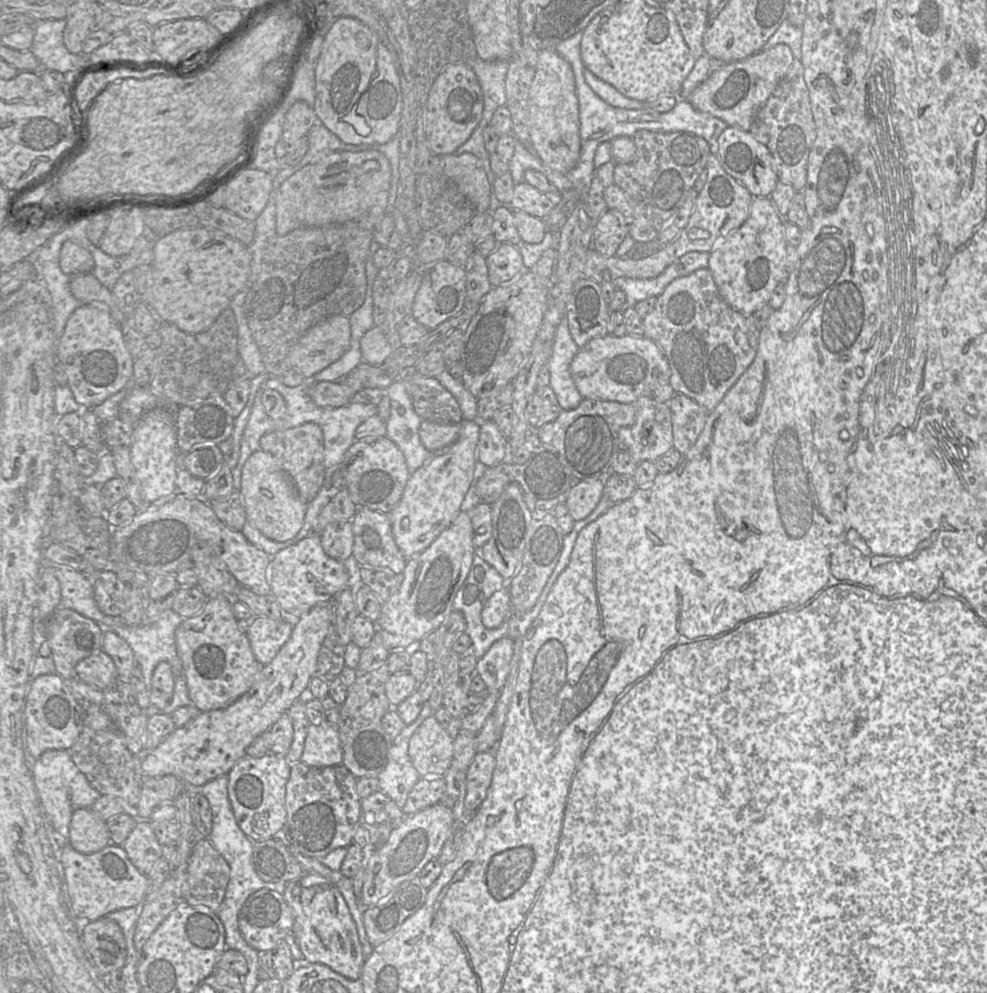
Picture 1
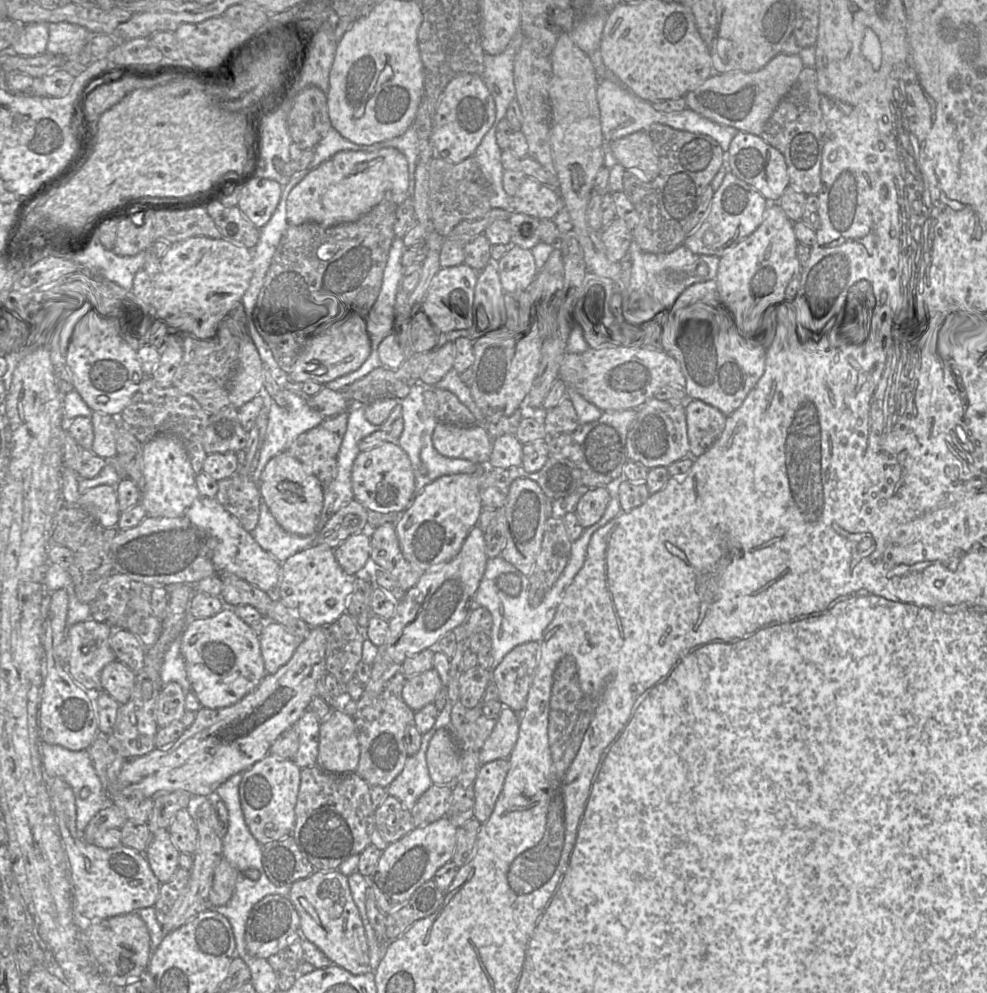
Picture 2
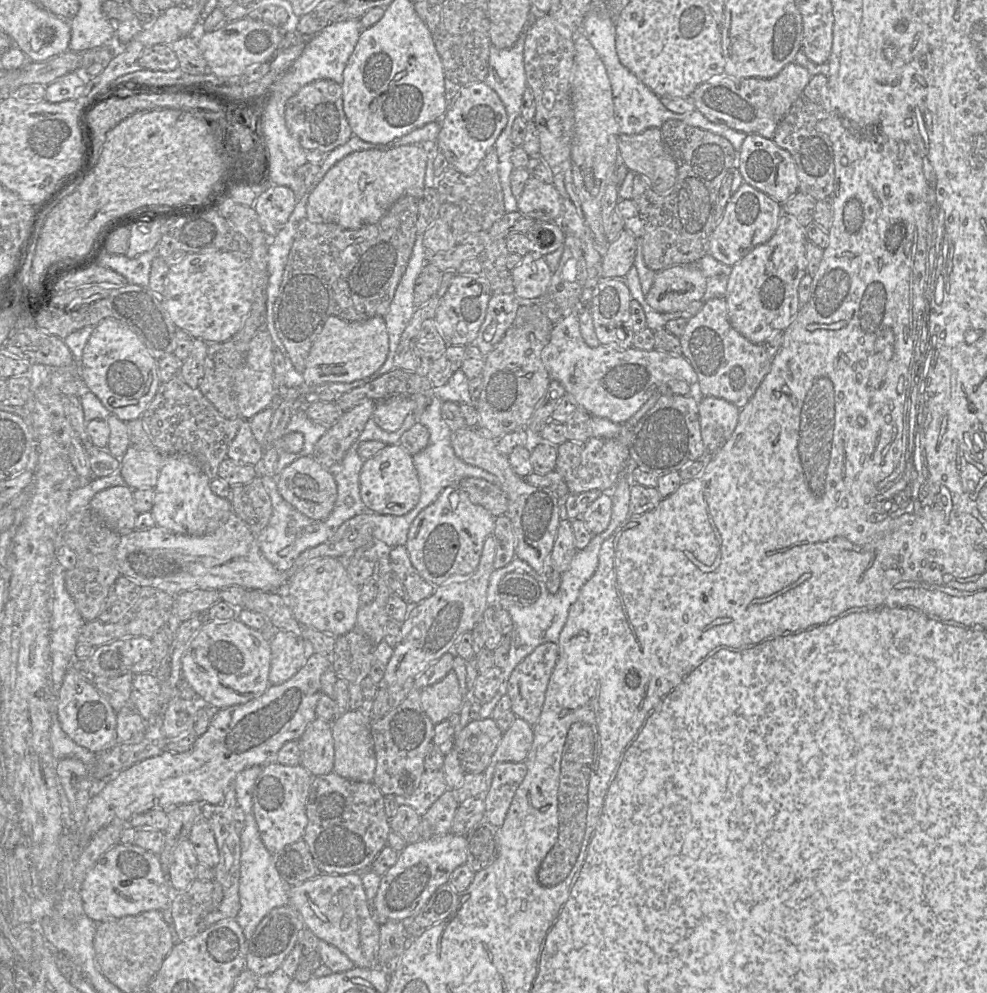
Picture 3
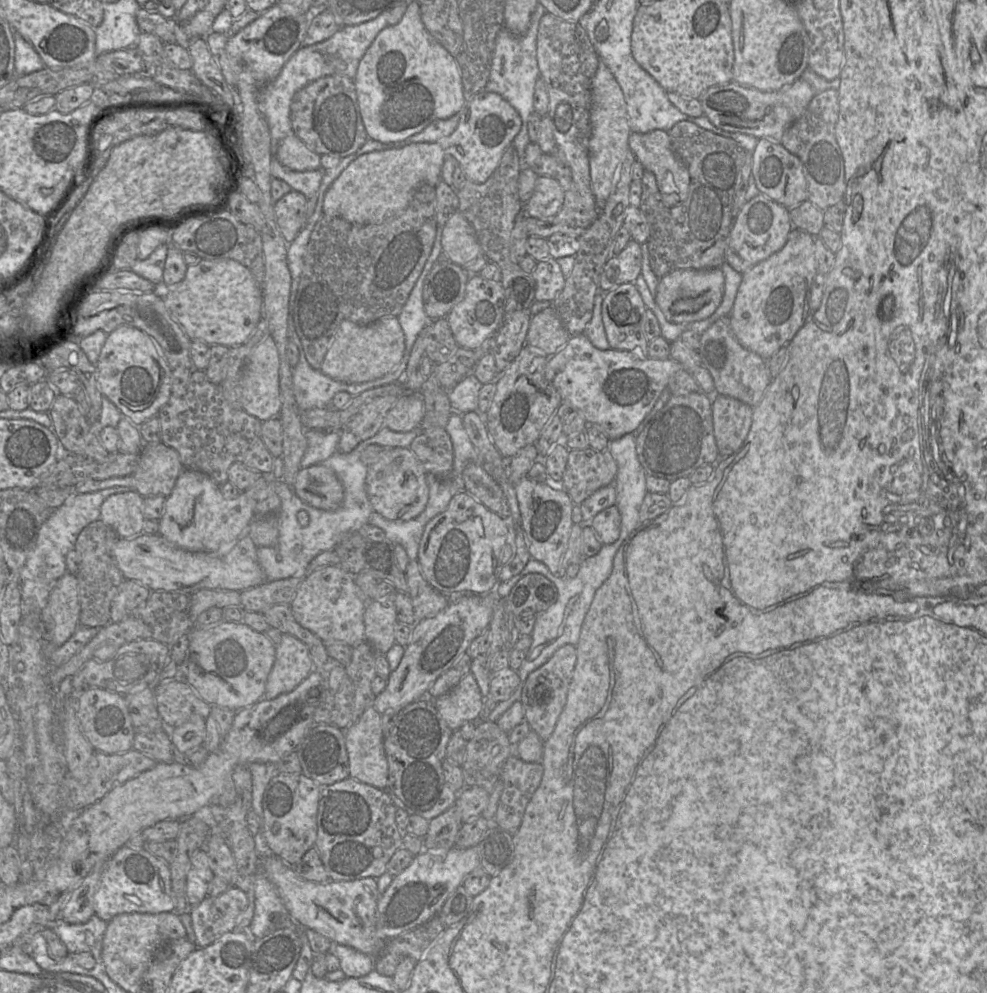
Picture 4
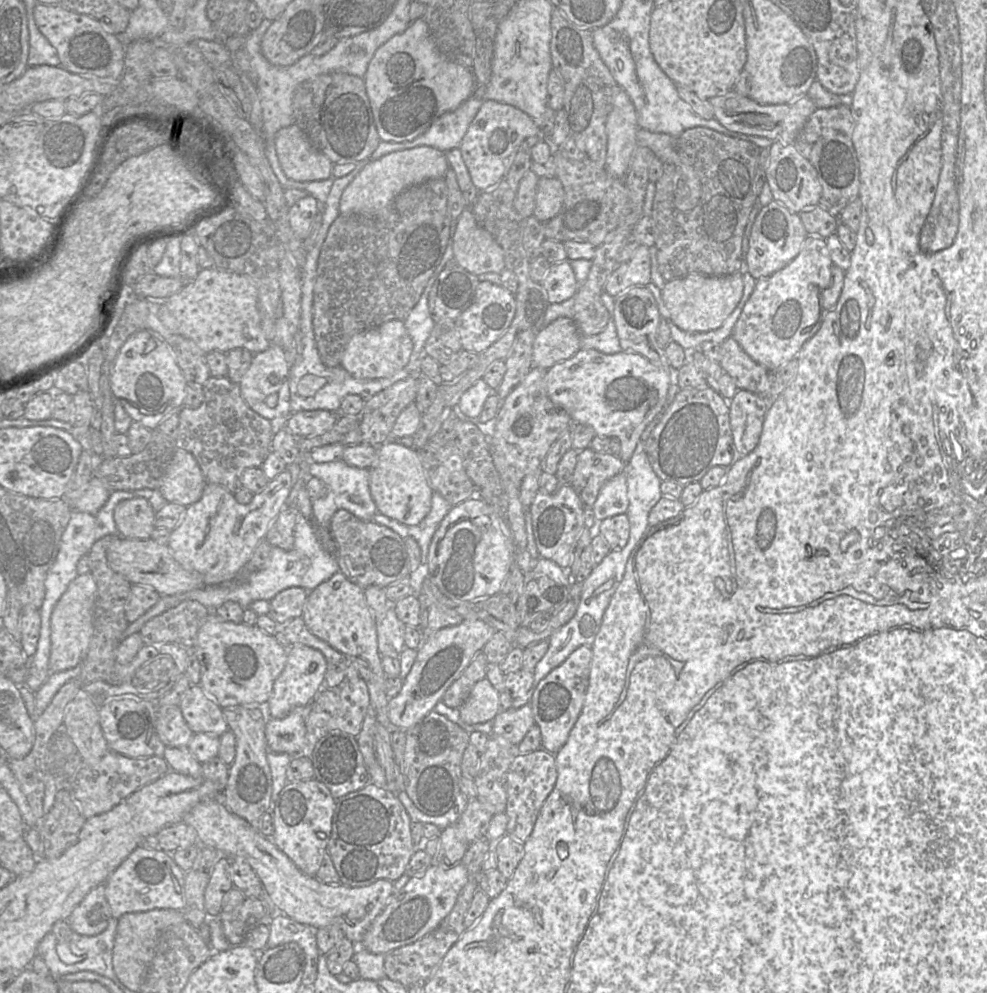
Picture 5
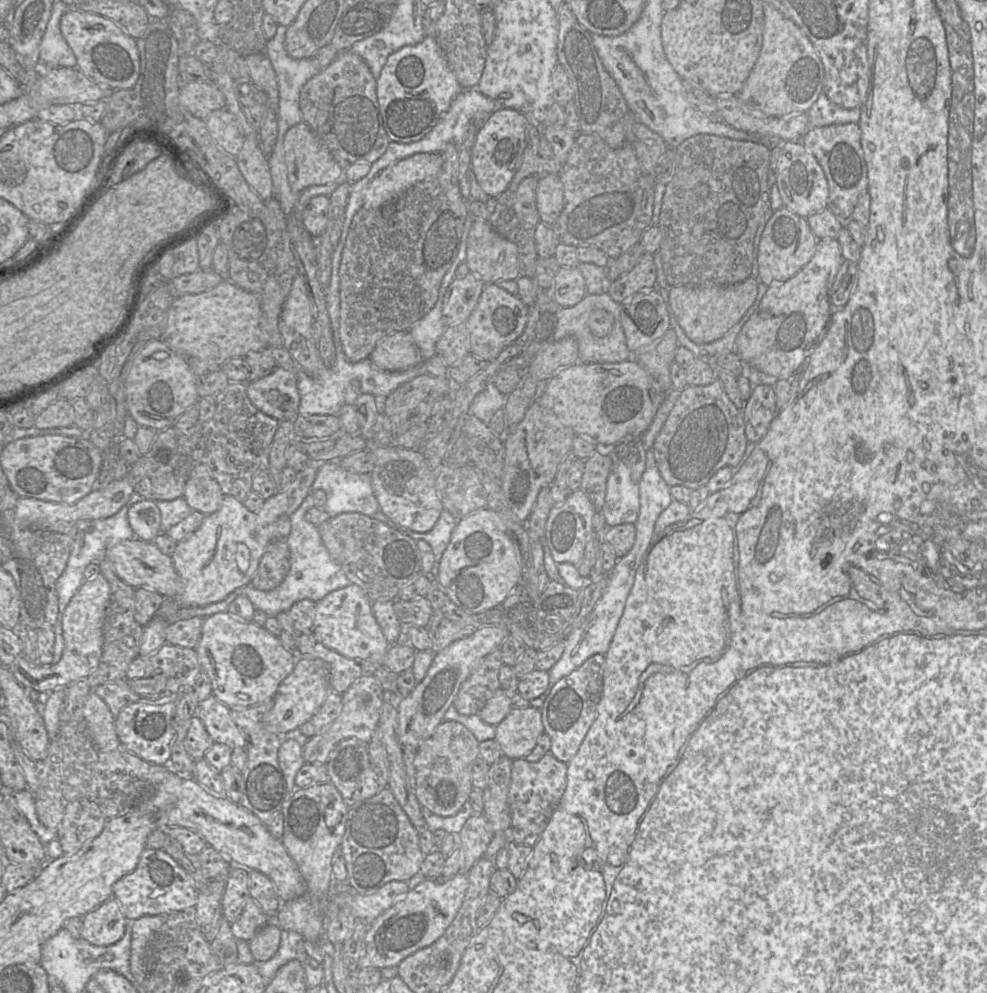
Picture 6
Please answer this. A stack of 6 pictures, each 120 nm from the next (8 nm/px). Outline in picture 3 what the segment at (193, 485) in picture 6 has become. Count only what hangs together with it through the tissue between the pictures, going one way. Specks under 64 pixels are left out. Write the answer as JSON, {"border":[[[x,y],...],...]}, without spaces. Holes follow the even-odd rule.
{"border":[[[129,446],[120,458],[119,473],[132,490],[154,488],[165,455],[159,450],[142,450]]]}

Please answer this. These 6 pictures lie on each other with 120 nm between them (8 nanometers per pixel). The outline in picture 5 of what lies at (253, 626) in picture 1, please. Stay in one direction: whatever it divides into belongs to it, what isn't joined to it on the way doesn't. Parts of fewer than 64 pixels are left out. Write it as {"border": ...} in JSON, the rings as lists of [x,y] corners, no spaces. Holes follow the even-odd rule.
{"border":[[[303,645],[289,646],[286,665],[275,680],[271,696],[266,703],[270,718],[281,719],[296,707],[309,706],[325,687],[326,669],[326,659],[321,652]]]}

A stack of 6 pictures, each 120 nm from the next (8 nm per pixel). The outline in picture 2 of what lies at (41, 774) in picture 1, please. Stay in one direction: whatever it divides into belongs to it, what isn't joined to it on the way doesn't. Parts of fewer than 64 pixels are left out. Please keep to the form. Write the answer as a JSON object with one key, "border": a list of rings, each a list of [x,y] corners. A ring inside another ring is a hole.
{"border":[[[41,742],[41,761],[45,776],[48,780],[61,778],[70,785],[76,796],[76,825],[82,836],[92,818],[102,809],[113,805],[106,796],[101,780],[98,777],[90,756],[86,750],[69,750],[59,745],[51,745]]]}

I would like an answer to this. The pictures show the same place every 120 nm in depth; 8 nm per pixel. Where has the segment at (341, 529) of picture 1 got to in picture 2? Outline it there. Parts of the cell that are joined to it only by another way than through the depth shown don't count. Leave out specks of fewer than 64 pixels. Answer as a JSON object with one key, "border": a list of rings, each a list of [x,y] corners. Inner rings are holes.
{"border":[[[356,534],[333,549],[337,563],[350,576],[355,576],[370,559],[370,540],[367,534]]]}

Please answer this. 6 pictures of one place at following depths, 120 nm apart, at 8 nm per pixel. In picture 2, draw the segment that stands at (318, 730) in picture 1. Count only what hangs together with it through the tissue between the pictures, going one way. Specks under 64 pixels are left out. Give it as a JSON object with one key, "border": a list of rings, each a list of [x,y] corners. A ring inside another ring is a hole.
{"border":[[[334,709],[320,724],[316,766],[329,772],[355,772],[359,755],[352,716]]]}

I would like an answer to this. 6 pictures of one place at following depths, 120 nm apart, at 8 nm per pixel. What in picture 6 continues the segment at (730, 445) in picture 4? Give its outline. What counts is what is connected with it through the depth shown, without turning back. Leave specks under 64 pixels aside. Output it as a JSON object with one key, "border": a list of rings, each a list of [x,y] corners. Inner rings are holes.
{"border":[[[754,384],[743,409],[745,435],[749,444],[758,444],[778,413],[772,384]]]}

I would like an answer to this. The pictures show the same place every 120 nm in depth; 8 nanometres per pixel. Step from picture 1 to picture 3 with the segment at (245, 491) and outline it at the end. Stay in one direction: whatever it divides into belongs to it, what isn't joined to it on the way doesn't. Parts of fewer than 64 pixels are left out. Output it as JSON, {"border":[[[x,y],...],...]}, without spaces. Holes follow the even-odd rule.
{"border":[[[312,456],[298,458],[274,477],[281,496],[297,511],[314,520],[324,520],[332,513],[338,496],[334,474]]]}

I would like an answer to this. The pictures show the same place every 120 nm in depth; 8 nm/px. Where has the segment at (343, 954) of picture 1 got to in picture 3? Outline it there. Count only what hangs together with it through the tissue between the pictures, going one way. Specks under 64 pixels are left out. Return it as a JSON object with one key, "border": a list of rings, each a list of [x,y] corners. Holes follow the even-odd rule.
{"border":[[[356,873],[324,874],[290,887],[289,902],[298,911],[305,927],[343,952],[359,968],[377,967],[380,923],[367,900],[362,876]]]}

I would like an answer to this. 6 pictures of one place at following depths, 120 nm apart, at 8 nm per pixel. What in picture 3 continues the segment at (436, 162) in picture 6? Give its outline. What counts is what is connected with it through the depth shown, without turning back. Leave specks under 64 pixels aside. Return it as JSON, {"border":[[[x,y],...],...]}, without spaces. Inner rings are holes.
{"border":[[[418,144],[384,151],[353,152],[330,168],[310,191],[306,202],[306,219],[313,223],[333,223],[347,229],[374,224],[400,198],[423,197],[427,163],[427,151],[423,145]]]}

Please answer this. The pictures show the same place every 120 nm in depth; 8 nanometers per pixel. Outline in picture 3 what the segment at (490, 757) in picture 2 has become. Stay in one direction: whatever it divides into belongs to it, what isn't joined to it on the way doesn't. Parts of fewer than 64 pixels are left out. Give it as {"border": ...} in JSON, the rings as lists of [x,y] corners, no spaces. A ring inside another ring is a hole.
{"border":[[[517,717],[510,728],[502,734],[488,767],[501,762],[524,762],[533,739],[533,727]]]}

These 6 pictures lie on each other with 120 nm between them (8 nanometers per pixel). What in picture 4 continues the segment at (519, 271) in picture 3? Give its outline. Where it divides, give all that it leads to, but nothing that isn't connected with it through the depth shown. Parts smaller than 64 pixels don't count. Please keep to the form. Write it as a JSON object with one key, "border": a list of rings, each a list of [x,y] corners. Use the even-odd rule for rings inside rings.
{"border":[[[555,258],[538,261],[531,273],[535,281],[535,300],[553,301],[565,284],[565,278]]]}

